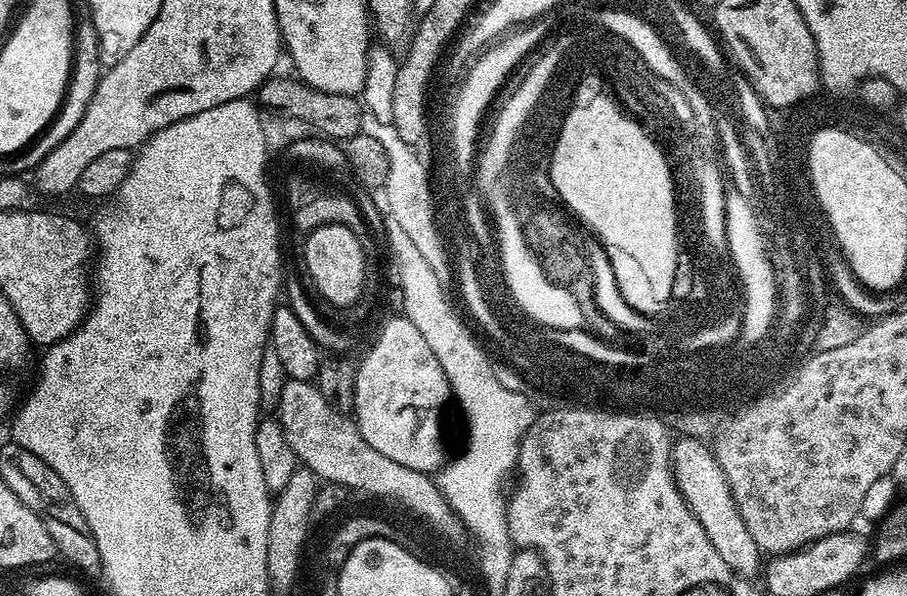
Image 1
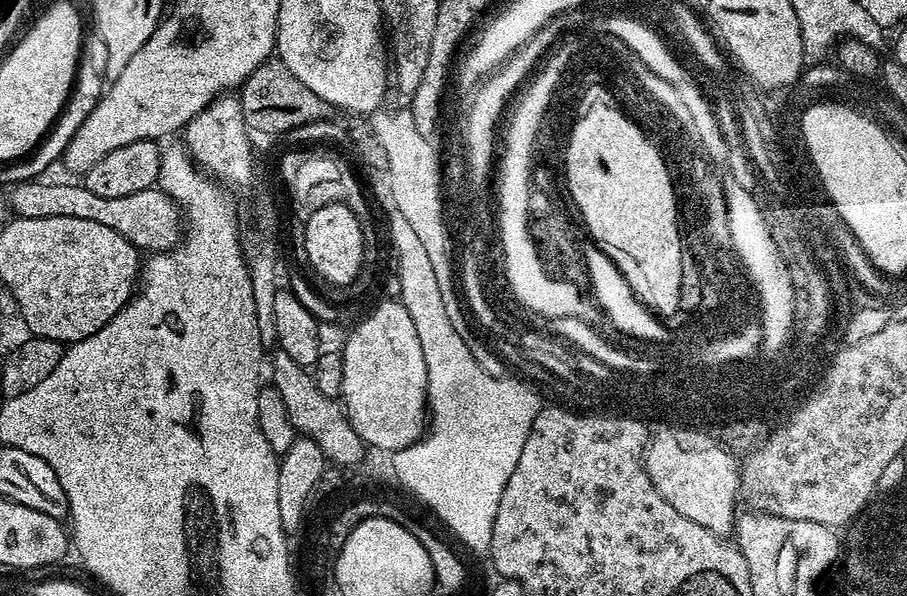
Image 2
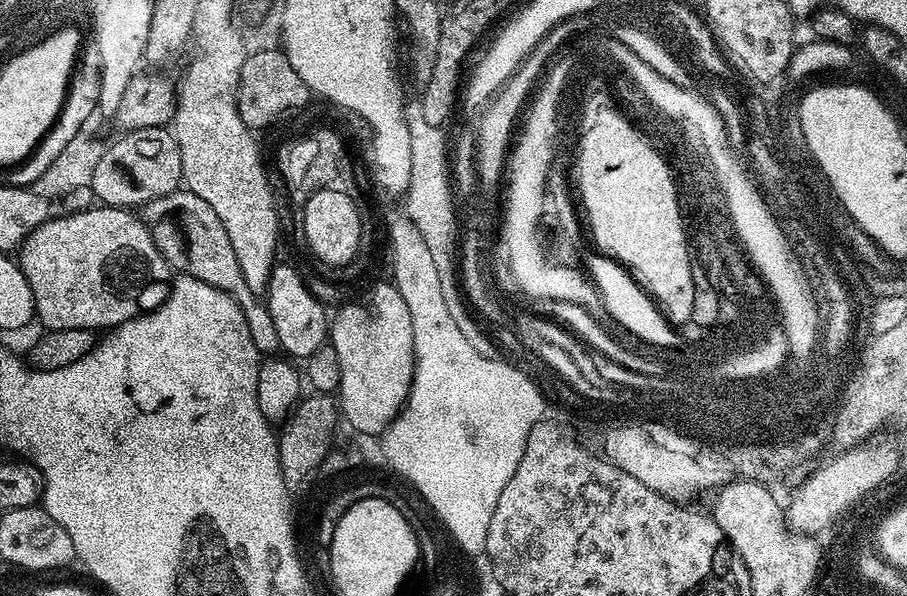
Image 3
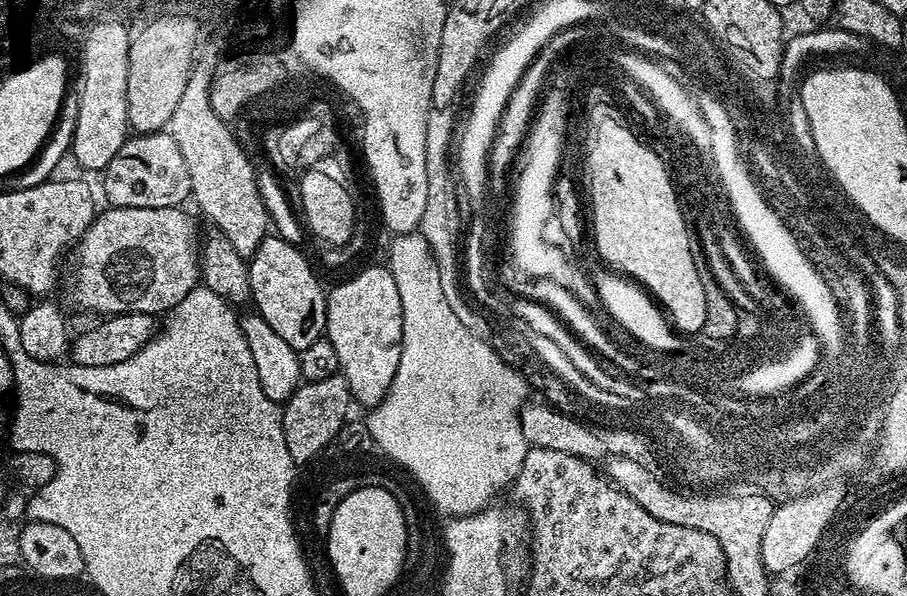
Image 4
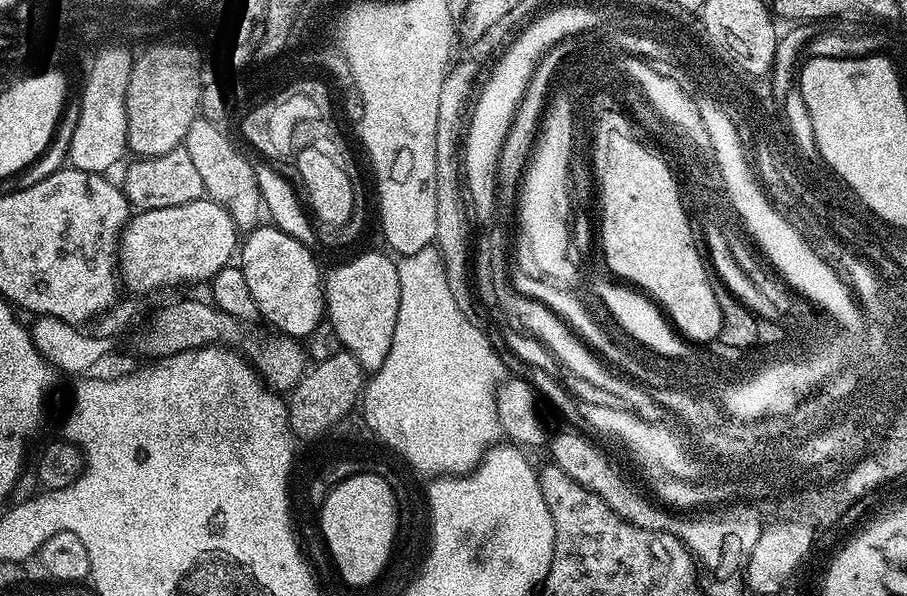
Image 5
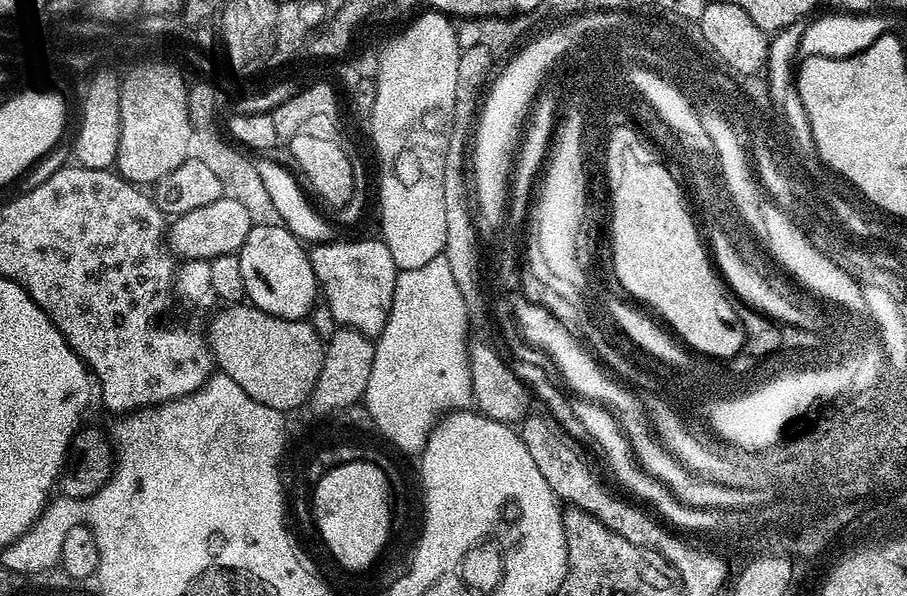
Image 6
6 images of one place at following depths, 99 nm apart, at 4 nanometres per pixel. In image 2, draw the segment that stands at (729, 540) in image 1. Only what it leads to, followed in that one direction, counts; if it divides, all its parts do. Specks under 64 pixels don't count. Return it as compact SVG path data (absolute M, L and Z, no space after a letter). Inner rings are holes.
M695 430L667 431L657 436L649 456L650 482L678 510L678 514L706 526L715 536L733 535L738 519L736 500L740 496L740 464L724 449L719 439Z

